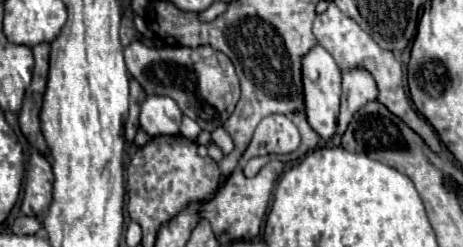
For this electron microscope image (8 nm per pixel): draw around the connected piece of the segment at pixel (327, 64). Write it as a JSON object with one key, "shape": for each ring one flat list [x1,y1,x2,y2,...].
{"shape":[[314,46,308,54,302,58,302,84,304,84,304,108,306,108,306,120,310,128,324,140,334,136,336,132,336,120,338,120,338,110,340,110,340,82,342,74,340,68,336,66,334,58,324,50,322,46]]}

